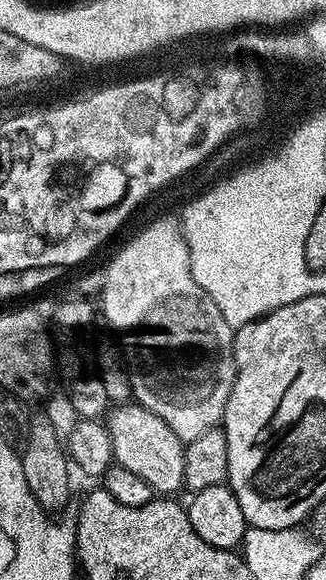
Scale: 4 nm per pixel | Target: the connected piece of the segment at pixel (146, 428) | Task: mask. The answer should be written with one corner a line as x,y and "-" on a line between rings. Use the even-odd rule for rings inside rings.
118,403
109,410
104,424
110,432
116,464
128,467
128,471
144,479
155,494
174,495
177,489
183,488
186,462
184,442
178,438
176,431
172,431
172,427
168,427
168,423
164,423
164,419
160,419
160,415
137,403

